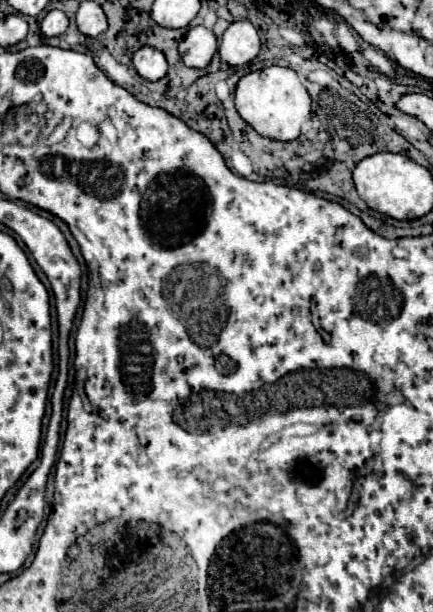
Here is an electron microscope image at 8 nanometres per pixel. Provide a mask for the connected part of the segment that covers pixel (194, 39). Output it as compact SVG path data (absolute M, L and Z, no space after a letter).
M205 26L191 28L179 42L179 54L185 66L205 68L217 50L217 38Z

